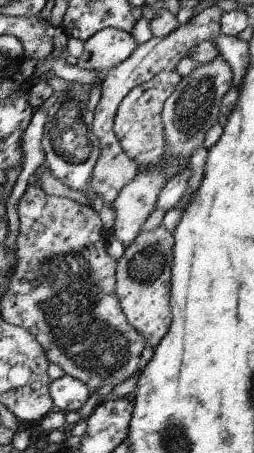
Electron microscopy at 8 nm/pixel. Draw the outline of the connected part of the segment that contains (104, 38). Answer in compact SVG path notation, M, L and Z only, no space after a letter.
M106 28L84 42L84 50L74 62L82 69L106 72L123 64L139 48L131 33Z

